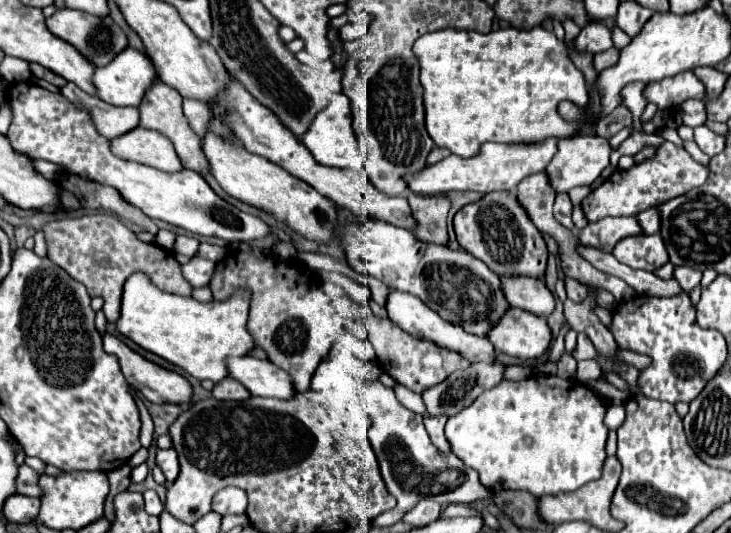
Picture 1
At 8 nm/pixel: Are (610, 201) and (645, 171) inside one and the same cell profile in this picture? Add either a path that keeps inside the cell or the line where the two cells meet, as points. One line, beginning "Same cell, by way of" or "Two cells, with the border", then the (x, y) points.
Same cell, by way of (621, 194)

